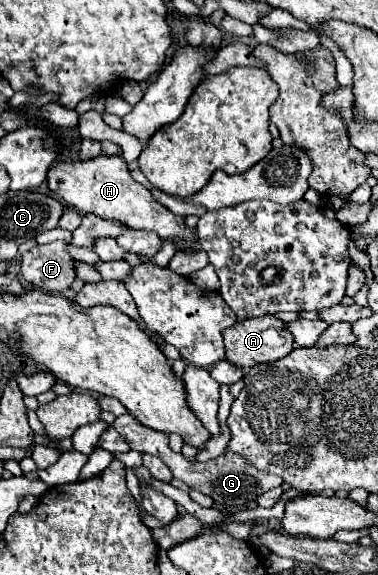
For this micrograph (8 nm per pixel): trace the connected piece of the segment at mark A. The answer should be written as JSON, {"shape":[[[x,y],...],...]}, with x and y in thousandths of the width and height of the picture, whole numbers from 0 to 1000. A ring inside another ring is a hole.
{"shape":[[[693,550],[672,557],[635,557],[619,567],[593,574],[593,602],[598,602],[598,626],[608,626],[624,637],[656,640],[672,633],[704,633],[730,630],[751,619],[762,619],[778,609],[778,584],[757,570],[757,560],[746,560],[730,550]]]}

